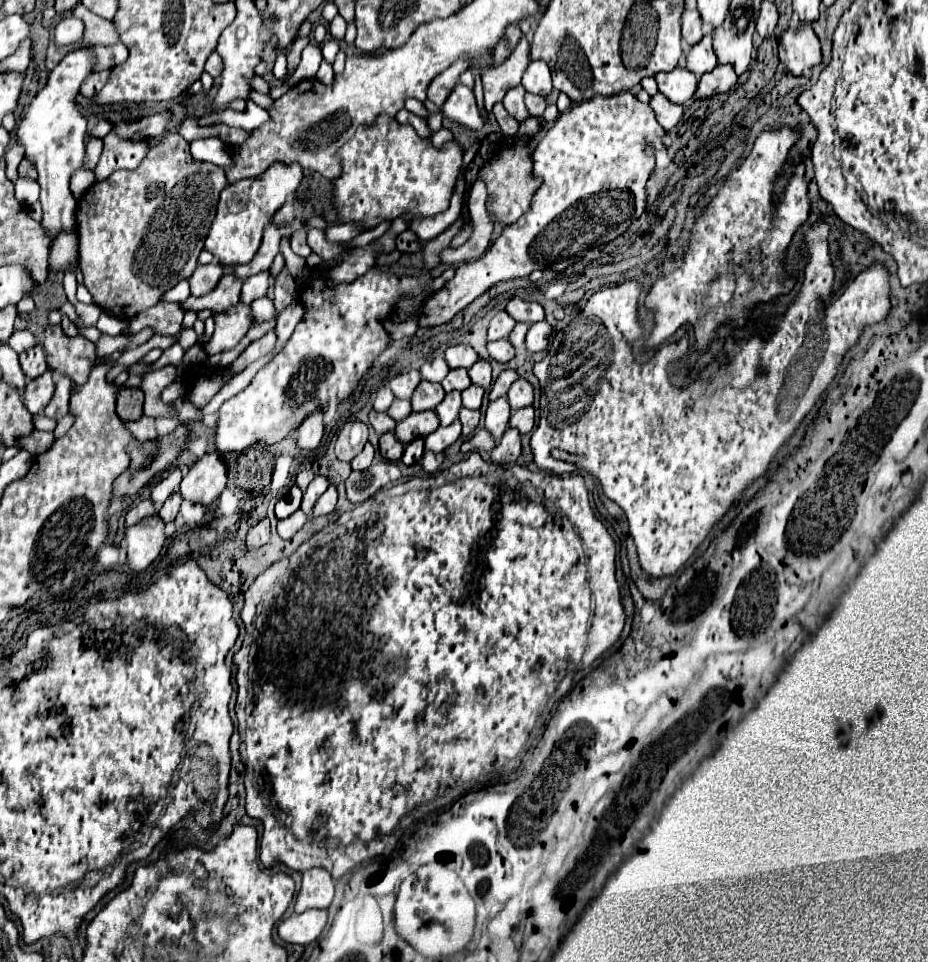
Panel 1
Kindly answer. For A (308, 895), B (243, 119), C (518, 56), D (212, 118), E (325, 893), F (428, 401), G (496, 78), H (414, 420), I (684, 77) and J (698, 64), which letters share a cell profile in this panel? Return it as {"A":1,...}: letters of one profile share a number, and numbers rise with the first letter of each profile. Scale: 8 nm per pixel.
{"A":1,"B":2,"C":3,"D":2,"E":1,"F":4,"G":3,"H":5,"I":6,"J":7}

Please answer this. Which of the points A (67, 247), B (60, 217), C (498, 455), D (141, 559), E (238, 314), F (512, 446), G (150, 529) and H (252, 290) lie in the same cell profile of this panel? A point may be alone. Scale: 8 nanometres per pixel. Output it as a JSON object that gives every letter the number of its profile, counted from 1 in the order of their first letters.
{"A":1,"B":2,"C":3,"D":4,"E":5,"F":3,"G":4,"H":6}

